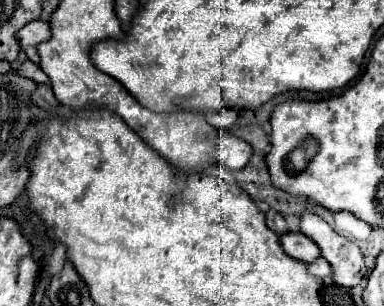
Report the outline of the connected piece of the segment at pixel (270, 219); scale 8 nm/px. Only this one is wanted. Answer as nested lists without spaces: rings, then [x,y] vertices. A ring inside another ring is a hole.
[[[269,210],[269,212],[267,212],[267,226],[269,226],[275,234],[279,234],[279,236],[291,232],[289,226],[287,226],[287,222],[285,222],[285,218],[283,218],[277,210]]]

